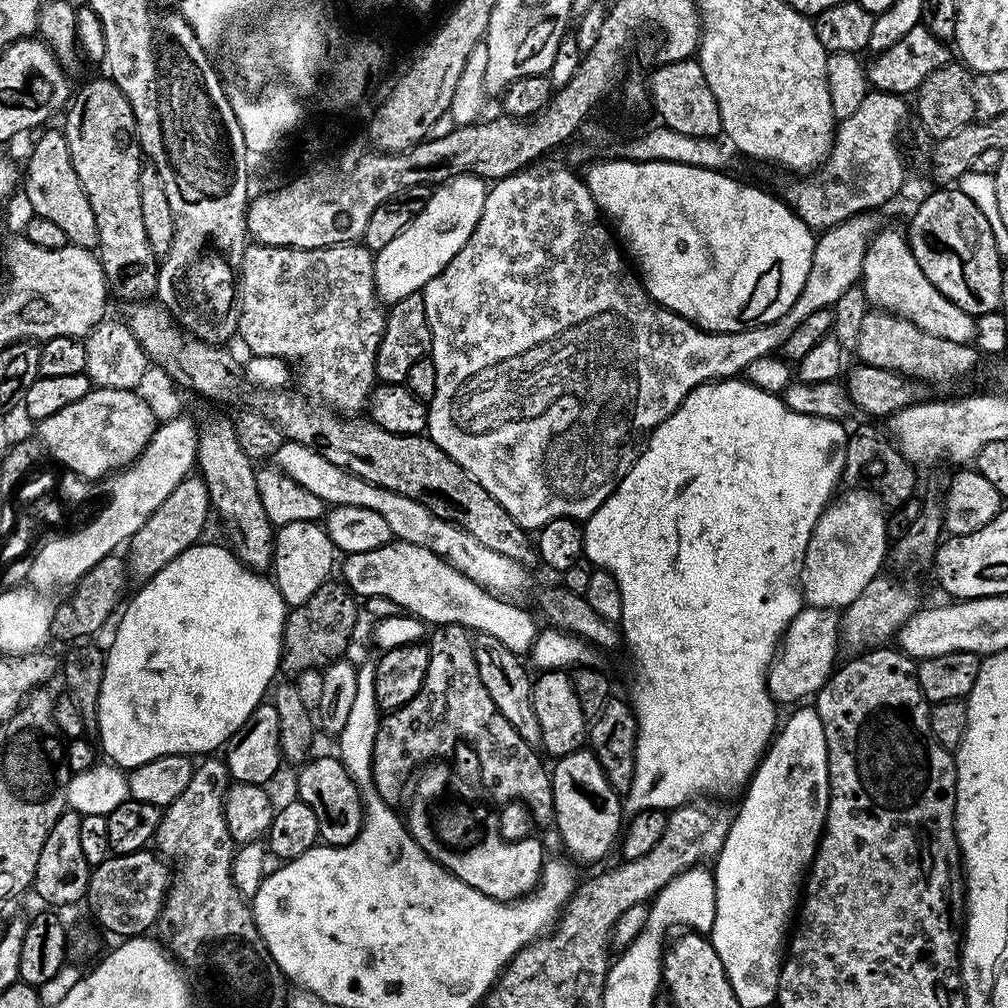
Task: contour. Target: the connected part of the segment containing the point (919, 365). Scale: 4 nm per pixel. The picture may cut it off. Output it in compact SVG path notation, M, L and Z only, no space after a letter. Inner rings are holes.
M870 310L866 314L866 319L862 322L862 331L858 333L858 342L854 349L855 355L860 355L859 359L865 364L874 366L875 368L885 368L891 372L900 372L904 376L910 376L914 380L919 380L925 385L931 386L931 384L948 384L951 380L960 380L967 372L972 372L976 368L976 356L978 352L972 344L959 344L958 342L946 342L946 338L934 338L934 334L926 334L918 326L914 326L912 320L903 320L901 316L893 316L891 312L885 312L883 310Z

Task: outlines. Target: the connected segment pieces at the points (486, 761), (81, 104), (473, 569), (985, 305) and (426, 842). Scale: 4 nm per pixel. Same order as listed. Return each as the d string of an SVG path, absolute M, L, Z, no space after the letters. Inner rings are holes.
M458 624L433 627L428 653L430 666L422 690L406 706L395 708L380 721L378 738L374 738L372 788L387 804L399 805L404 783L411 781L417 770L429 762L448 758L444 756L456 755L466 771L480 772L481 782L492 791L494 799L523 801L537 825L551 825L556 811L549 769L540 761L541 753L518 734L490 698L478 676L473 633Z
M103 76L77 91L67 112L62 131L66 146L70 146L74 174L78 174L82 190L86 190L90 210L94 210L94 222L98 222L98 255L104 274L111 287L121 288L132 302L147 301L156 294L158 254L150 246L142 222L142 153L130 102L116 83Z
M287 440L274 455L275 467L294 478L300 486L306 486L310 494L318 494L318 498L328 506L356 506L374 510L390 524L393 537L404 540L406 543L414 543L416 546L425 547L441 556L450 566L457 568L462 575L473 579L478 585L487 591L510 600L519 599L522 590L528 586L527 567L517 560L507 558L496 550L474 538L474 535L460 528L450 521L443 520L432 513L422 502L414 498L404 497L394 490L384 489L359 477L342 466L334 465L323 457L322 452L317 451L310 445L302 445L296 441Z
M940 186L937 192L932 192L916 208L909 224L906 239L910 250L914 254L914 262L922 266L922 274L934 282L934 286L954 306L966 310L973 318L979 318L997 311L1000 308L1002 298L1002 274L1006 270L1005 265L1000 265L1002 253L996 245L994 234L990 230L990 222L986 222L986 214L974 206L970 198L966 198L963 187Z
M444 762L425 767L415 781L416 793L408 804L406 827L422 851L465 880L474 890L495 900L511 902L527 897L532 887L541 883L546 849L535 835L520 841L507 841L500 833L499 818L484 804L456 796L452 776ZM529 891L529 892L528 892Z

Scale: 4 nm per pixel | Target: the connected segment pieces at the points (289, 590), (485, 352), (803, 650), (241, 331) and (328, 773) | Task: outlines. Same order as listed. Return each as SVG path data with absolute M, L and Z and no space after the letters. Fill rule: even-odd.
M317 521L281 525L273 537L272 580L287 607L302 605L331 577L336 549L325 527Z
M548 168L545 172L530 171L513 172L512 175L495 181L487 189L482 216L478 219L473 234L449 265L425 285L422 295L432 335L430 358L438 374L438 386L434 390L434 398L428 404L426 435L458 466L472 475L524 529L539 530L552 519L568 517L579 522L587 521L598 510L598 506L602 506L606 498L610 498L622 478L626 478L626 474L644 451L651 432L666 418L670 418L670 414L678 410L681 402L694 389L717 380L739 377L746 366L750 366L750 362L783 349L786 338L790 338L790 334L794 334L794 330L798 330L798 326L806 322L806 318L810 318L814 310L832 308L838 298L846 294L846 290L857 287L864 275L864 259L869 239L877 231L878 225L875 215L861 214L835 224L832 228L823 229L815 237L816 245L812 251L812 265L806 278L806 286L794 306L786 314L782 314L782 318L772 324L743 328L741 332L707 332L652 299L652 295L644 289L641 277L630 267L609 225L602 219L602 213L596 207L587 183L581 177L579 180L574 173L567 172L564 168Z
M806 606L791 620L790 626L784 632L777 655L768 668L768 692L777 703L784 705L794 702L793 704L796 704L800 702L798 700L806 696L813 697L820 692L822 686L832 676L838 662L836 656L838 652L840 653L839 623L841 619L837 609Z
M249 243L244 250L244 257L240 263L240 282L238 285L238 340L249 348L252 356L277 356L292 362L295 356L300 356L304 369L300 376L304 379L303 391L313 397L321 396L325 405L331 406L340 414L360 414L368 407L368 398L378 381L376 378L376 355L378 346L382 342L384 333L385 309L376 295L374 254L363 243L335 244L333 248L275 248L269 244Z
M335 755L309 759L300 769L296 776L295 795L314 810L321 841L325 844L349 844L364 824L362 789L352 781L352 775Z

